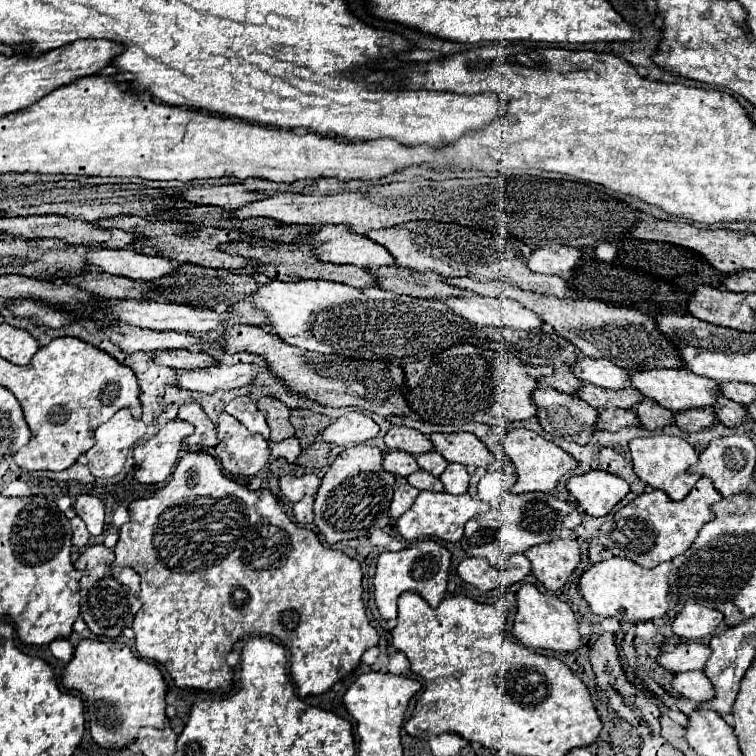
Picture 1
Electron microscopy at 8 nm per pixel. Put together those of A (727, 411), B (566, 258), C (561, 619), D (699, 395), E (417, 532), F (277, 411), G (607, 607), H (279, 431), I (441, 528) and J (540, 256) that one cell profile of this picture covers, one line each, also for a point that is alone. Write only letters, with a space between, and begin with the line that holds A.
A
B J
C
D
E I
F H
G

